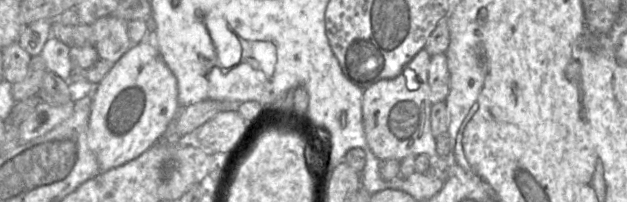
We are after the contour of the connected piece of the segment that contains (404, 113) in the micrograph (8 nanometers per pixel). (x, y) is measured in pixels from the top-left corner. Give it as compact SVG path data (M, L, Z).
M424 48L424 49L420 50L414 56L414 58L403 67L401 73L397 77L395 77L393 79L380 80L380 81L374 83L373 85L371 85L370 87L363 90L362 120L363 120L365 138L366 138L369 148L380 161L389 160L389 159L395 159L397 161L401 161L409 155L417 156L420 154L427 155L429 157L429 160L432 157L438 156L437 152L436 152L435 138L432 133L431 120L430 120L431 107L432 107L432 103L430 101L430 89L429 89L429 85L428 85L428 70L429 70L430 58L431 58L431 56L428 54L426 49Z

